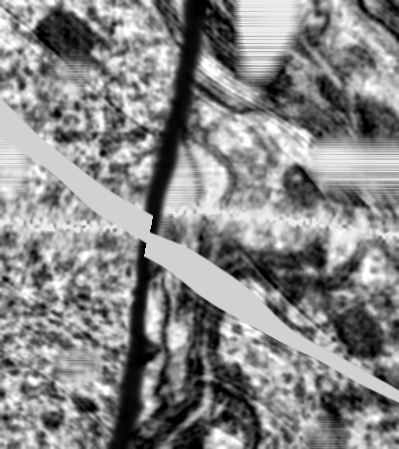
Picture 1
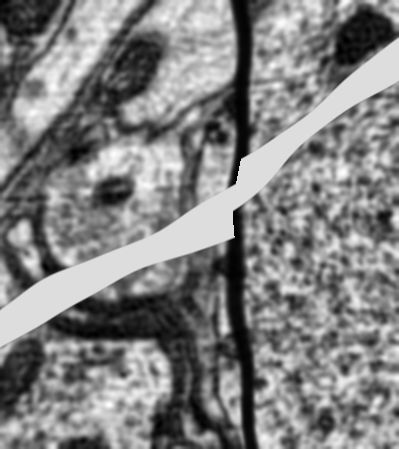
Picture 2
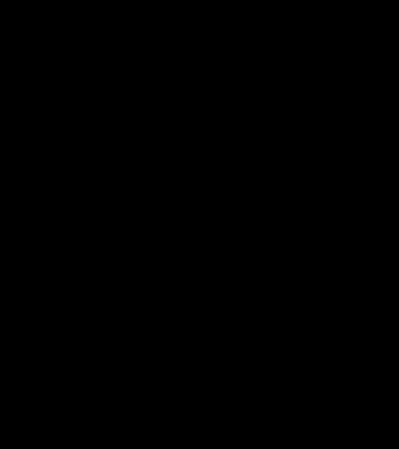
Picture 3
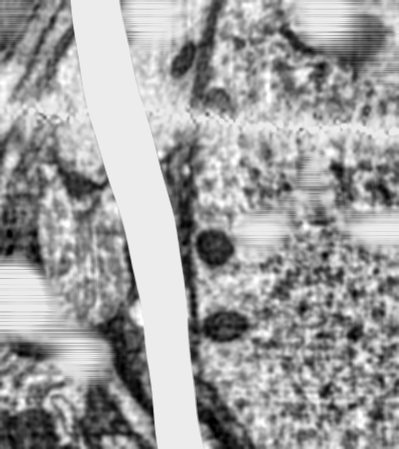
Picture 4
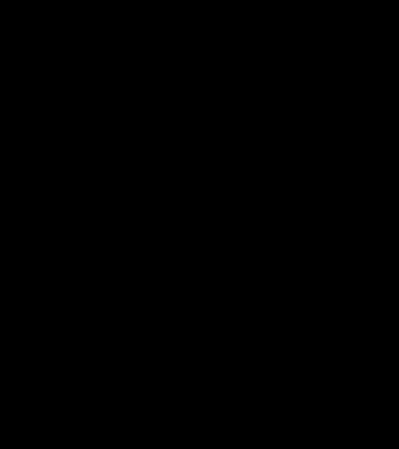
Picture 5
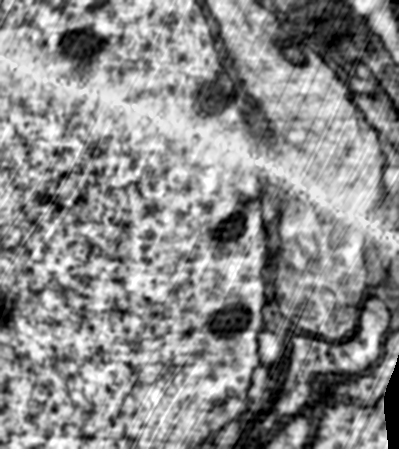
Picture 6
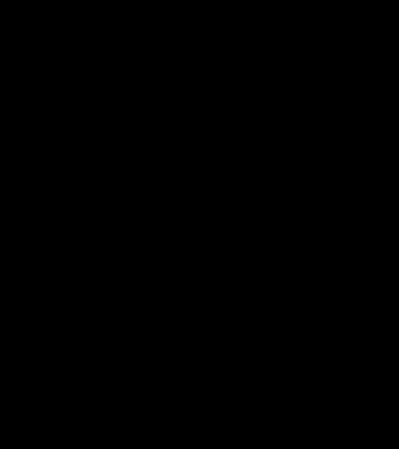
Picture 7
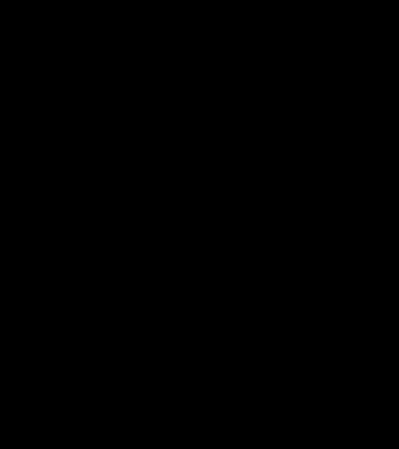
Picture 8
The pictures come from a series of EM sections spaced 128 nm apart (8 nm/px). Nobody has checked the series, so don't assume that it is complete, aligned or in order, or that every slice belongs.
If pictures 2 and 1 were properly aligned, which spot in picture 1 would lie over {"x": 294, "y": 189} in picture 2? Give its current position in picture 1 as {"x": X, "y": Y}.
{"x": 108, "y": 172}

